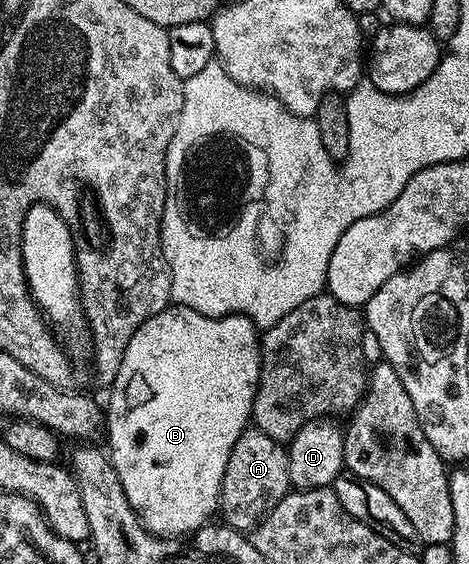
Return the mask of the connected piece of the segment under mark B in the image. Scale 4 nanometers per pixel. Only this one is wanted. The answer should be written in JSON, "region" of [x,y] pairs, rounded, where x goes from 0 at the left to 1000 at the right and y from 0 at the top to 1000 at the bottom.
{"region":[[[360,543],[348,546],[322,560],[277,599],[269,613],[269,628],[256,644],[252,663],[235,684],[239,695],[230,702],[230,723],[226,716],[226,773],[230,766],[228,807],[239,819],[239,832],[252,844],[252,855],[260,858],[260,869],[269,876],[269,890],[290,908],[290,917],[313,943],[343,954],[390,954],[420,943],[433,931],[446,927],[463,913],[469,892],[469,863],[473,862],[473,840],[482,833],[482,819],[490,812],[490,798],[499,784],[531,757],[537,734],[537,715],[546,686],[554,676],[554,596],[550,583],[533,564],[522,560],[433,560],[414,550],[390,543]]]}

